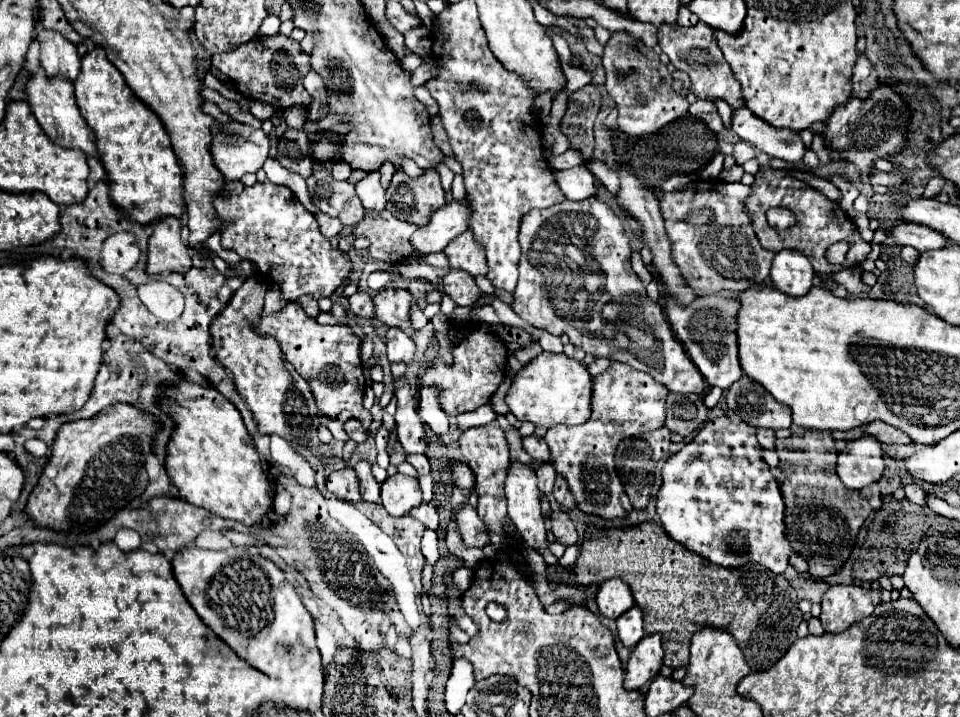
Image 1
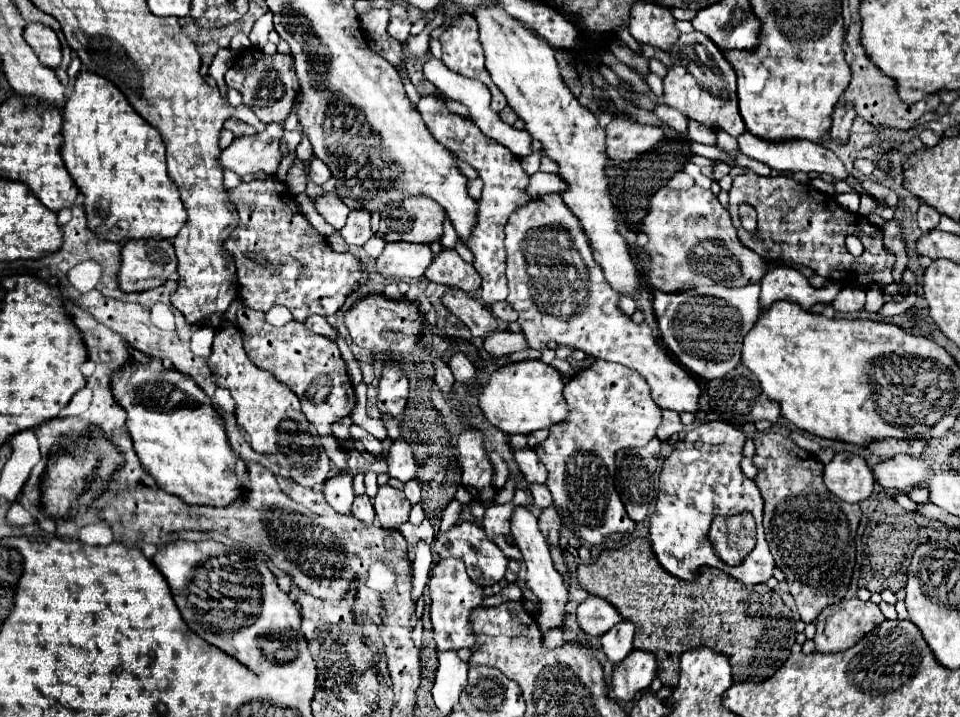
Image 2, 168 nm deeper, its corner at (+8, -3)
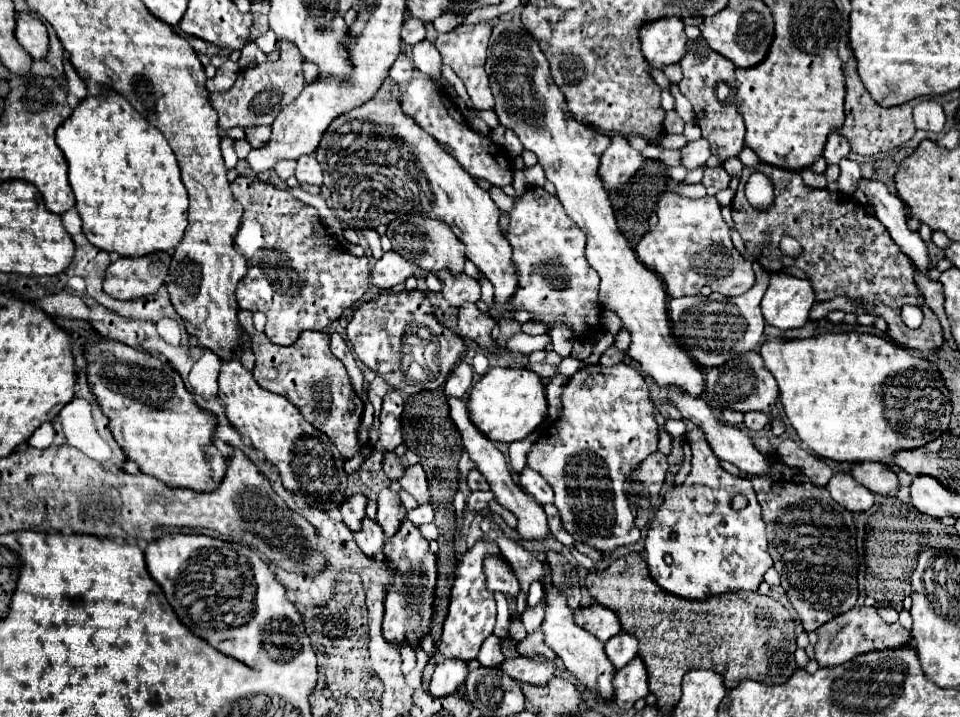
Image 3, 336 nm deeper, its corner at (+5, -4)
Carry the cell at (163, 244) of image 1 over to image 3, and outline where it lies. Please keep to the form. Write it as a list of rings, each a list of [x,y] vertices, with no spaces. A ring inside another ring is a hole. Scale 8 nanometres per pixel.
[[[153,252],[139,260],[115,260],[105,274],[103,290],[115,300],[133,300],[155,294],[167,282],[171,254]]]

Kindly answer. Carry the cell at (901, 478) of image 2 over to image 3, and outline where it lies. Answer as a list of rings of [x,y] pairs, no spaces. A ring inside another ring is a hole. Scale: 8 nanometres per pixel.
[[[861,462],[851,470],[851,474],[859,484],[877,494],[893,494],[899,488],[897,472],[879,462]]]

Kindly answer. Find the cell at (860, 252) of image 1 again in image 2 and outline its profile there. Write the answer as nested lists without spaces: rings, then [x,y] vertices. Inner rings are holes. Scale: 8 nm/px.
[[[754,171],[738,175],[730,189],[730,215],[738,231],[740,243],[758,253],[764,261],[794,261],[804,267],[810,267],[816,275],[830,279],[840,285],[890,285],[892,283],[892,265],[896,257],[882,243],[882,229],[872,225],[860,213],[850,213],[838,207],[830,195],[816,191],[810,185],[802,185],[790,177],[760,177]],[[748,203],[758,213],[758,233],[750,235],[742,229],[738,207]],[[856,235],[864,243],[864,253],[854,257],[846,251],[844,239]]]

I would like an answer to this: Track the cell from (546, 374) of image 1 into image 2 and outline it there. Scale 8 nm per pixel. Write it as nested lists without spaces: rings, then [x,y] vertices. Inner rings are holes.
[[[520,361],[498,367],[478,389],[478,405],[484,417],[502,433],[530,435],[532,431],[552,427],[566,419],[566,403],[562,397],[564,383],[560,373],[544,361]]]

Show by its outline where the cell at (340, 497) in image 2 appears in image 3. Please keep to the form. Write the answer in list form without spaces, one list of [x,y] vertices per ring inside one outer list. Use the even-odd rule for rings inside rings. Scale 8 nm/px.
[[[355,494],[349,496],[347,500],[343,500],[343,504],[339,506],[341,514],[343,514],[343,522],[347,524],[347,528],[351,528],[353,532],[359,530],[361,526],[361,518],[365,514],[365,506],[367,506],[367,498],[363,494]]]

